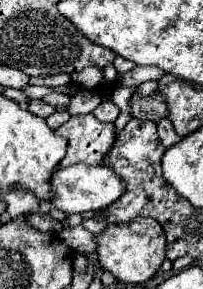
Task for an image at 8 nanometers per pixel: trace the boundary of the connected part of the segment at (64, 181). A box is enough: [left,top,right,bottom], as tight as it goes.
[51,164,125,214]

